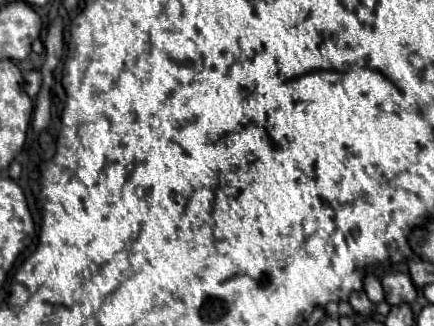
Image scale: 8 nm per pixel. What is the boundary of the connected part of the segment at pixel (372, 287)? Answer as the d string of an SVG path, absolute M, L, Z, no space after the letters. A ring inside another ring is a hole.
M368 274L368 276L364 278L364 292L368 294L368 298L370 298L374 304L378 304L378 302L384 300L384 290L382 290L382 286L380 286L380 280L378 280L374 274Z

